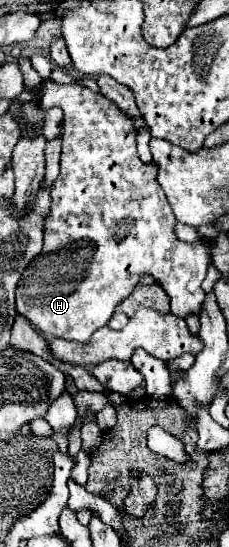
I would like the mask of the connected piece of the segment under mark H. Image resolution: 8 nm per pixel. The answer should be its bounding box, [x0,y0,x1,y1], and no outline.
[16,79,212,343]

